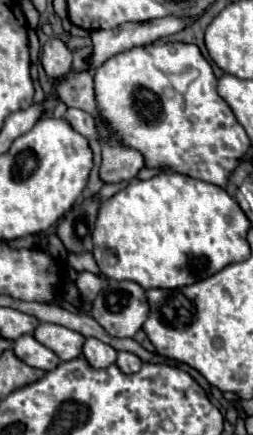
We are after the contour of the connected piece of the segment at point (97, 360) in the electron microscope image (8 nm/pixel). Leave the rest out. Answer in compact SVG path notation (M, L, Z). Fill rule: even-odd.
M89 337L83 345L83 355L85 359L89 361L89 365L93 369L103 369L103 367L109 367L115 363L117 359L117 351L109 345L105 345L103 341L95 339L95 337Z

